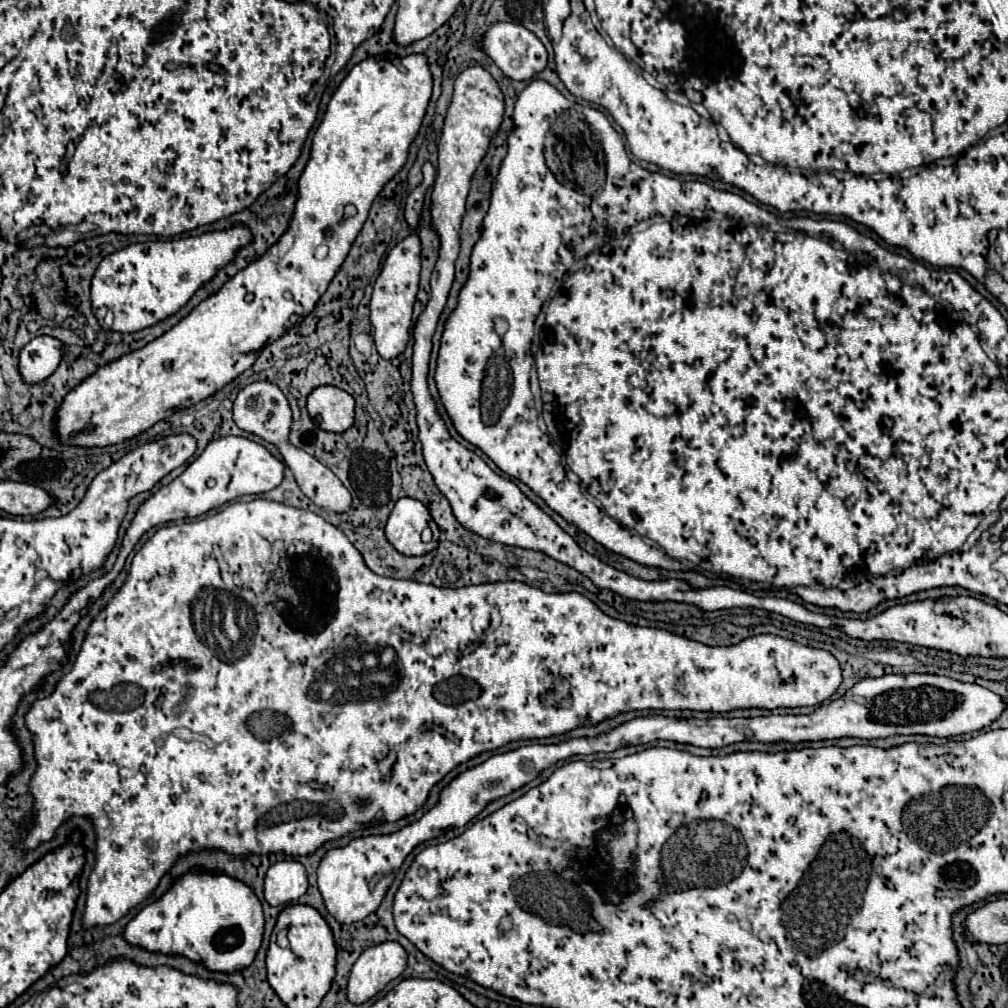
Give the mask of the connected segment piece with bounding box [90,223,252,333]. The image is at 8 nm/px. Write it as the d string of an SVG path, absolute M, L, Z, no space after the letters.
M236 223L230 229L208 231L196 237L146 241L114 251L100 261L92 277L90 299L93 313L100 323L104 323L106 313L112 311L112 331L118 333L134 333L156 325L186 305L192 293L210 281L218 269L234 261L236 253L248 243L252 243L250 229Z

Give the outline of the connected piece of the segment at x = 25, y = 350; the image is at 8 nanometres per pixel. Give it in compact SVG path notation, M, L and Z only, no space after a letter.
M40 335L22 348L18 358L23 380L28 384L39 383L58 367L62 359L62 341L50 335Z

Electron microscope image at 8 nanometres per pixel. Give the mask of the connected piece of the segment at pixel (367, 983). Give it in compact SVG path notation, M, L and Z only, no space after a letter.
M398 941L368 947L354 963L348 979L348 1001L364 1003L406 969L408 955Z

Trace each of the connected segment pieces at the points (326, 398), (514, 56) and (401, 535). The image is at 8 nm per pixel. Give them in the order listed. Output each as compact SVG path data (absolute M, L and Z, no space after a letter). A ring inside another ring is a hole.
M332 385L316 387L308 395L308 413L324 431L344 433L354 423L354 397Z
M494 23L486 31L482 47L494 59L494 63L504 71L504 75L510 79L516 79L516 81L532 79L548 65L548 51L542 45L542 41L532 31L528 31L526 27L516 25L516 23Z
M402 497L390 513L386 523L386 537L402 555L426 555L438 547L440 531L430 517L430 509L422 501ZM424 527L432 527L434 531L434 539L430 543L420 539Z

